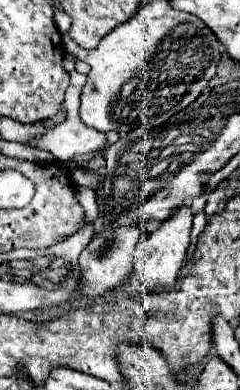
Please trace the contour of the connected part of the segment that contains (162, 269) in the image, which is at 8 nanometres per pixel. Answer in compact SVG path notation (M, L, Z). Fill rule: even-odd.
M179 206L175 208L175 214L169 216L159 230L155 230L153 234L149 234L147 238L143 238L143 242L139 242L137 252L135 252L135 270L131 280L127 282L125 290L131 296L141 296L147 294L151 290L141 292L141 284L149 284L149 286L171 286L171 282L175 282L183 260L187 256L187 248L189 248L189 234L191 234L191 220L193 220L193 212L189 206Z

